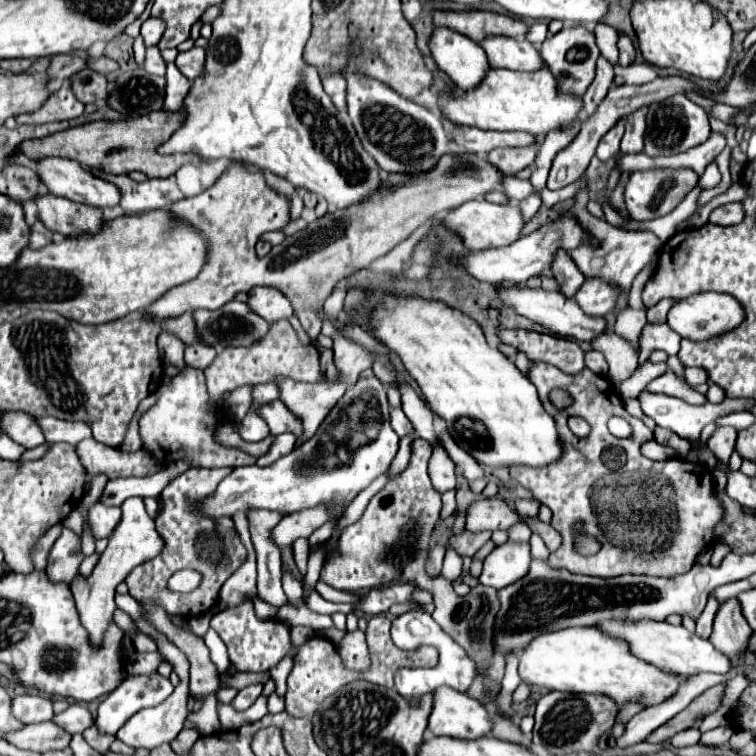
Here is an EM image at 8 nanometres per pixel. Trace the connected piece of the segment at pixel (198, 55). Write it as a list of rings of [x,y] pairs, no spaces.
[[[191,48],[189,52],[179,52],[175,64],[189,80],[195,80],[205,66],[205,50],[203,48]]]

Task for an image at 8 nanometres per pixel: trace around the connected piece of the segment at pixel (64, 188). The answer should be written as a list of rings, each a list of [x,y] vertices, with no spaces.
[[[47,158],[37,162],[41,182],[55,196],[95,206],[95,208],[113,208],[119,206],[121,192],[115,184],[95,178],[81,164],[67,158]]]

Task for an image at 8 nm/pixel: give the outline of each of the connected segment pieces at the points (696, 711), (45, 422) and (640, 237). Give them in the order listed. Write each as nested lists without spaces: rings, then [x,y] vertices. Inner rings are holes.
[[[717,684],[709,690],[705,690],[701,696],[697,696],[685,710],[681,710],[677,716],[673,716],[667,724],[663,724],[661,728],[657,728],[647,742],[665,742],[671,736],[675,736],[677,732],[683,732],[687,728],[693,728],[693,724],[697,724],[699,720],[703,720],[705,716],[717,712],[721,708],[721,700],[725,694],[725,684]]]
[[[41,416],[35,418],[39,428],[45,434],[47,442],[67,442],[67,444],[77,444],[83,438],[89,438],[89,426],[81,422],[67,422],[67,420],[57,420],[53,416]]]
[[[581,190],[575,196],[575,216],[579,220],[585,220],[585,228],[589,228],[589,232],[593,232],[593,236],[601,236],[601,248],[577,248],[577,252],[573,252],[573,260],[577,262],[577,266],[581,268],[581,272],[585,272],[585,276],[601,276],[607,280],[613,280],[615,284],[619,284],[623,290],[631,288],[633,278],[651,262],[655,262],[659,258],[659,250],[661,250],[661,242],[659,238],[649,232],[649,230],[623,230],[623,228],[615,228],[611,226],[607,220],[599,220],[593,218],[587,210],[585,210],[585,200],[589,198],[587,190]],[[593,260],[599,260],[601,266],[593,268]]]

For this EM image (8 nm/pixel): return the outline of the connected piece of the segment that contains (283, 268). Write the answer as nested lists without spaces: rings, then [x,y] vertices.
[[[477,154],[445,156],[445,160],[425,176],[389,176],[383,172],[381,192],[377,192],[373,200],[365,200],[365,204],[357,204],[357,208],[349,208],[349,212],[329,210],[323,218],[287,238],[285,244],[275,246],[265,258],[259,258],[255,254],[257,240],[265,232],[281,230],[291,222],[291,202],[277,194],[259,170],[251,170],[245,162],[233,162],[211,188],[171,206],[177,216],[195,224],[195,228],[209,238],[209,264],[205,264],[205,270],[189,284],[165,292],[147,312],[163,320],[165,316],[177,316],[197,308],[217,310],[239,292],[251,292],[255,286],[271,286],[291,300],[295,316],[311,336],[311,344],[315,344],[321,332],[319,314],[323,302],[341,280],[385,256],[423,226],[427,218],[491,192],[493,186],[501,184],[501,178],[503,176],[493,172],[493,168],[485,164],[485,158]]]

